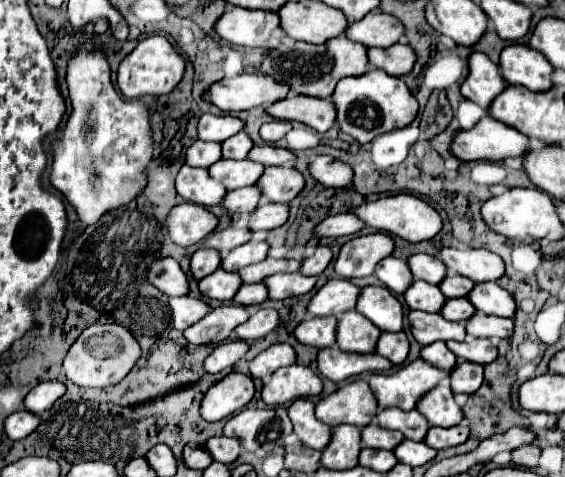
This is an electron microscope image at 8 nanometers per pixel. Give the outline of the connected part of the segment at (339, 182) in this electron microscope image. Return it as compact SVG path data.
M318 155L308 165L308 171L326 187L352 187L352 169L330 155Z

